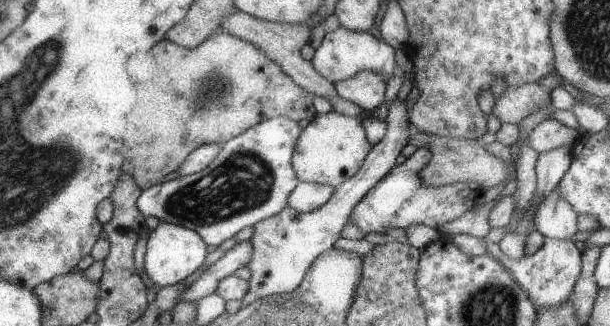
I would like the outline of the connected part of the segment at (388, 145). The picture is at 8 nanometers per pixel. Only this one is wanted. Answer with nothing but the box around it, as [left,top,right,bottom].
[240,96,410,308]

